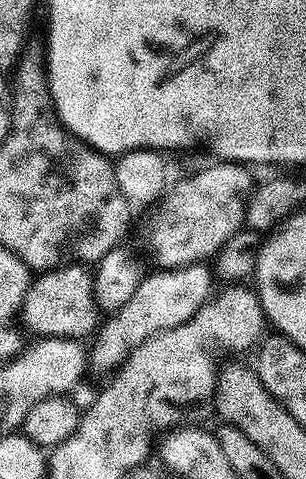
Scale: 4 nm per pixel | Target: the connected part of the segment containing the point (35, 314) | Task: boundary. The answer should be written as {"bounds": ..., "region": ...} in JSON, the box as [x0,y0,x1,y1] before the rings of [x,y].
{"bounds":[19,263,99,339],"region":[[[66,263],[56,269],[42,272],[32,282],[21,300],[19,317],[38,338],[60,337],[84,339],[99,325],[99,310],[93,301],[93,277],[85,274],[77,263]]]}

